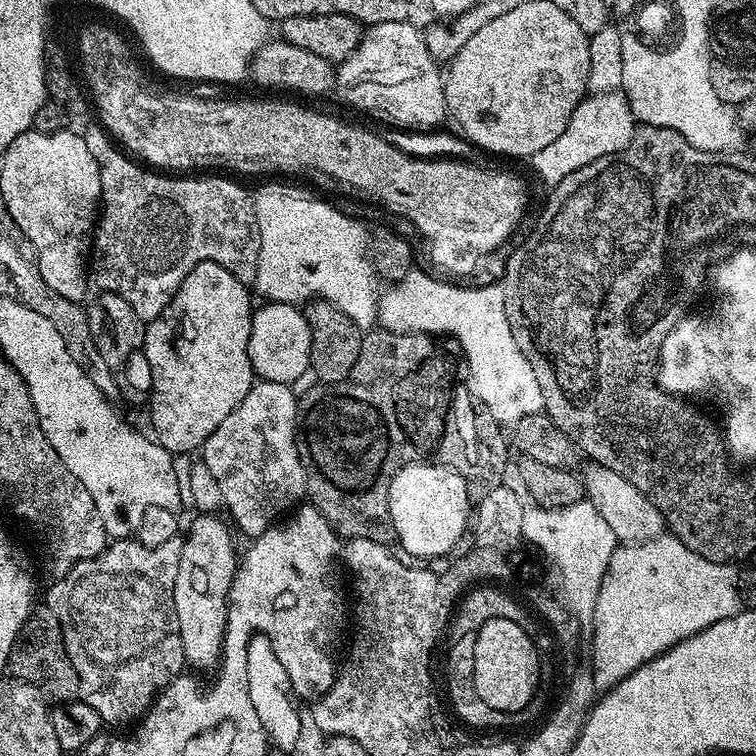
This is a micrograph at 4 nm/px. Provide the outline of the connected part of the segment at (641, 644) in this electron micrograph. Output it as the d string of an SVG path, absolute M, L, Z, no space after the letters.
M661 534L644 544L620 544L614 550L598 590L598 602L594 606L591 628L596 632L596 670L594 677L599 685L613 688L622 678L641 668L655 656L661 656L678 642L714 626L714 622L728 620L742 611L738 586L737 569L731 564L710 562L702 554L694 554L671 534Z

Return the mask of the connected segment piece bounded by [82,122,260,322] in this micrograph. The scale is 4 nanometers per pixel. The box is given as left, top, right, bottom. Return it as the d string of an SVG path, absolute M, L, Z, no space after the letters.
M96 122L83 129L82 135L90 154L94 154L94 162L98 162L100 175L101 205L90 260L94 265L95 283L97 280L104 292L120 295L138 314L138 318L147 322L158 319L164 313L165 306L182 286L186 274L207 260L226 266L234 278L255 281L260 234L256 230L256 205L250 192L242 185L223 180L220 176L208 176L205 180L175 180L172 177L175 175L149 170L121 151L107 131Z

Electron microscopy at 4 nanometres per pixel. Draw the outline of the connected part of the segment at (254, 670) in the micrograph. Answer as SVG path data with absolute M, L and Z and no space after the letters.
M261 632L253 633L247 644L246 678L250 700L254 705L255 713L258 714L259 721L264 726L264 731L268 733L275 749L277 746L281 752L287 754L296 746L300 735L300 710L294 704L296 698L288 671L282 666L269 636L262 635Z

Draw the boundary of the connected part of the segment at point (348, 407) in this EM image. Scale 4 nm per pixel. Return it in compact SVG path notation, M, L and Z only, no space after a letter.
M368 330L362 335L362 346L358 350L358 362L350 370L350 374L337 384L317 383L316 387L304 396L299 397L296 405L296 445L300 461L304 467L304 487L311 507L316 508L330 522L336 535L349 538L352 542L362 542L362 514L378 512L378 506L372 504L376 500L386 500L388 493L388 476L392 476L395 468L400 468L404 460L416 460L416 456L436 456L436 460L448 460L448 464L456 464L456 468L472 468L476 464L476 444L472 444L472 418L478 412L468 412L468 399L473 396L464 396L468 384L460 384L460 380L468 381L465 371L466 361L464 352L458 341L445 338L431 332L390 332L387 330Z

